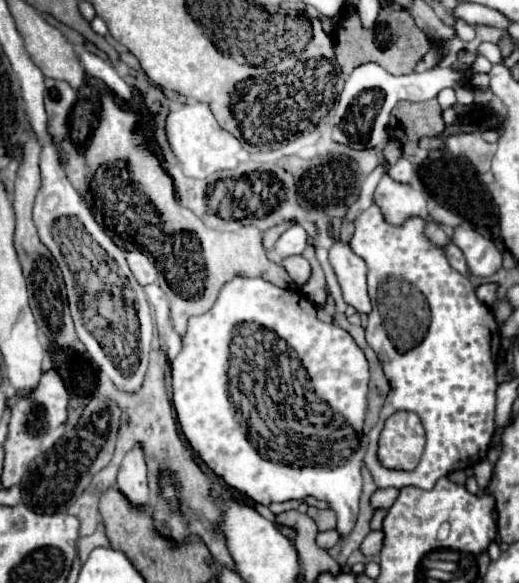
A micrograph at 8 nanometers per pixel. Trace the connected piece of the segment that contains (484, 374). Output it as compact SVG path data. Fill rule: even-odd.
M371 205L355 219L355 233L349 243L369 267L367 281L373 311L369 313L367 343L377 353L391 385L379 421L369 431L369 449L365 455L365 467L371 471L379 489L403 489L409 485L433 489L437 479L451 471L467 469L483 461L495 433L495 369L501 349L499 323L495 321L493 311L477 299L469 277L449 267L445 253L423 235L423 227L425 221L421 217L411 217L411 221L401 227L387 225L379 207ZM389 277L405 279L423 293L431 321L427 315L427 319L419 319L419 329L413 325L413 319L409 319L403 329L383 329L383 321L377 311L377 291ZM397 411L417 413L427 433L423 459L419 467L409 473L387 469L377 459L377 441L383 423Z

